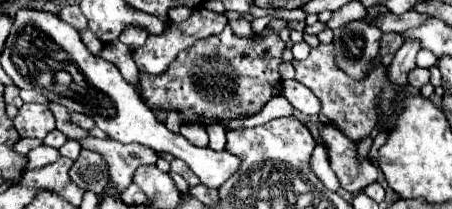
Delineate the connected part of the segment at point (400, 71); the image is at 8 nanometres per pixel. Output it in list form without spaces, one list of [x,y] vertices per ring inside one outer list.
[[[406,41],[394,55],[394,61],[392,65],[388,67],[388,75],[390,75],[390,81],[398,83],[398,85],[404,85],[406,83],[406,75],[416,67],[414,59],[416,59],[416,53],[420,51],[420,45],[418,41]]]

